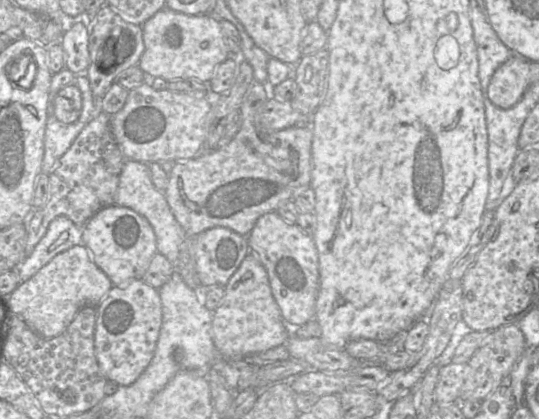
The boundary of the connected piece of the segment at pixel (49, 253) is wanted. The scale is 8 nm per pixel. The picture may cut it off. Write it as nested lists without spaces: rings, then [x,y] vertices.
[[[65,216],[55,218],[32,253],[17,268],[19,284],[33,277],[56,255],[82,244],[83,227],[75,225]]]

